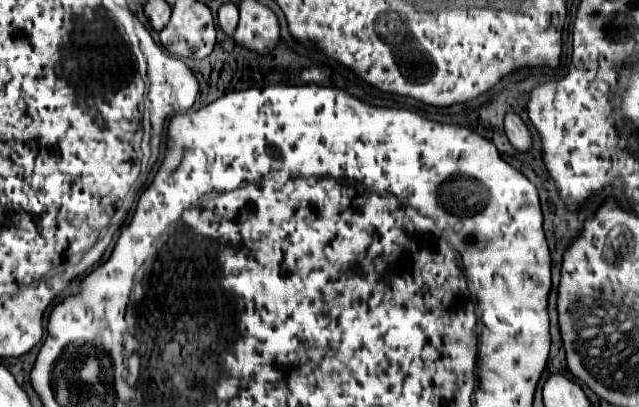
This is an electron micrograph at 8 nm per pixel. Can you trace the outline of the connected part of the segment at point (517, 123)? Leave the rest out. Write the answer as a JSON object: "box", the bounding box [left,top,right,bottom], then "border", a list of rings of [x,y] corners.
{"box":[504,113,532,151],"border":[[[516,113],[506,115],[504,129],[506,129],[506,135],[508,135],[510,143],[518,151],[528,151],[532,147],[532,133],[528,131],[528,127],[522,123],[522,119]]]}

